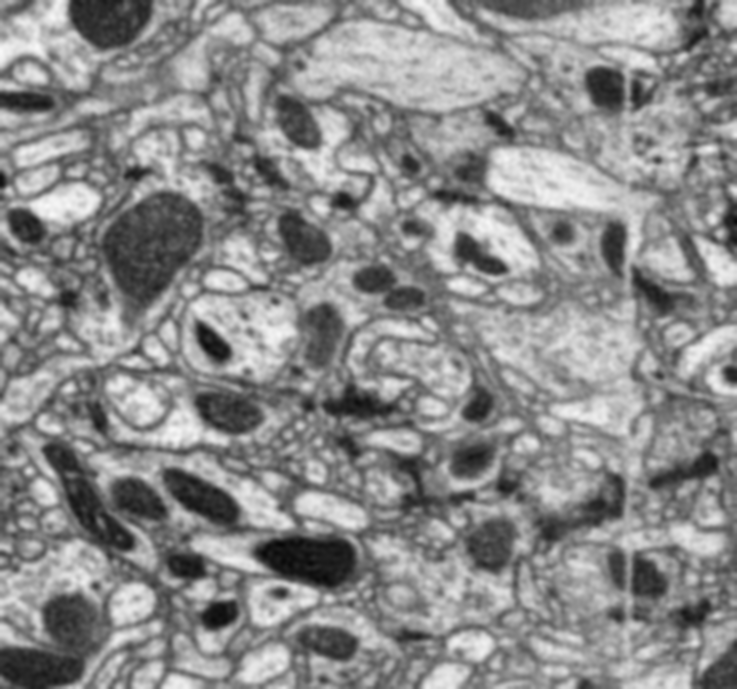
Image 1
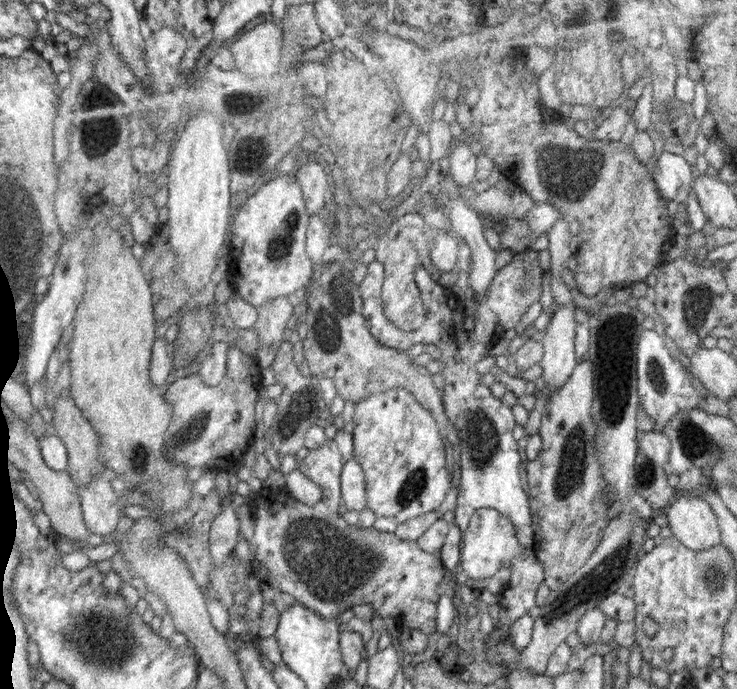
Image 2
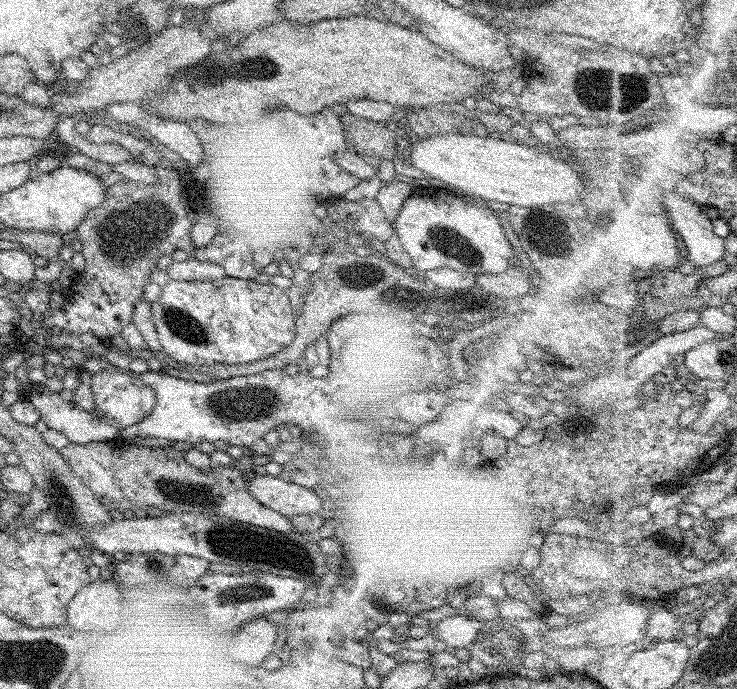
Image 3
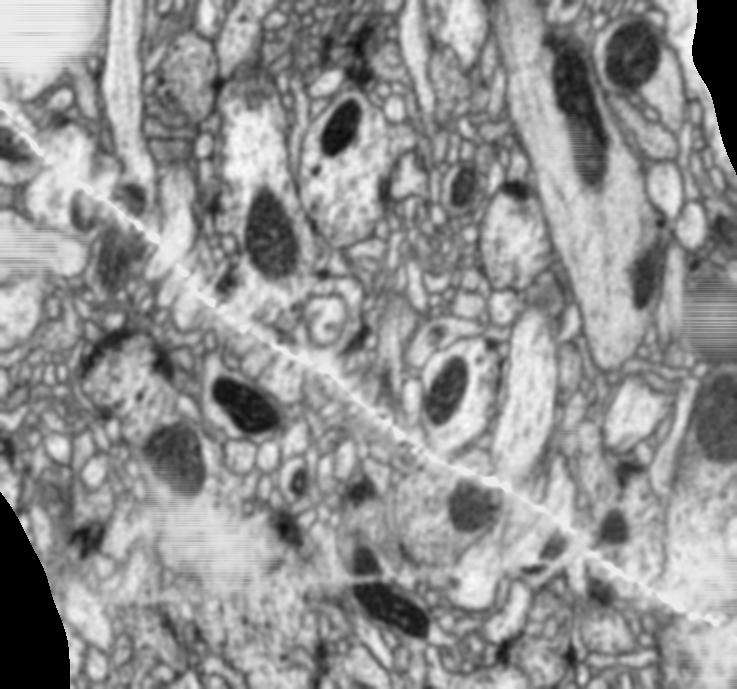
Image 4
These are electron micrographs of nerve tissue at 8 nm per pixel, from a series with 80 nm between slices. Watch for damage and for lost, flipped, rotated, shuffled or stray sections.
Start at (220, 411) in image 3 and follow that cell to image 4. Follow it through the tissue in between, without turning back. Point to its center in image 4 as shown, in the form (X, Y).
(257, 201)

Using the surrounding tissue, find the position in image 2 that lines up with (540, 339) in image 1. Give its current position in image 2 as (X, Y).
(358, 157)

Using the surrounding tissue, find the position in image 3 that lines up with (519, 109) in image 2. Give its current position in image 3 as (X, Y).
(551, 491)

